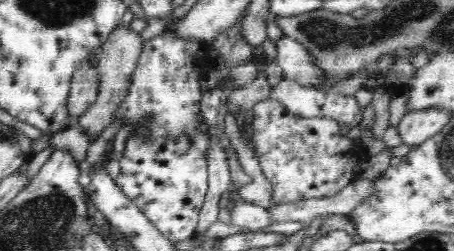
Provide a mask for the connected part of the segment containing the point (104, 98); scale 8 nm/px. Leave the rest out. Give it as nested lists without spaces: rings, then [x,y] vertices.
[[[128,26],[116,28],[101,46],[99,54],[99,88],[96,98],[74,121],[76,130],[85,134],[89,146],[94,145],[100,138],[104,128],[108,128],[118,116],[118,112],[126,104],[128,93],[131,92],[132,75],[139,63],[140,48],[143,40],[138,33],[131,31]]]

